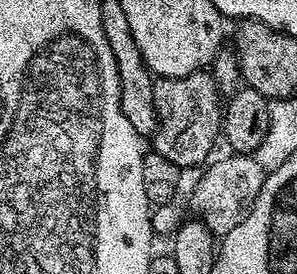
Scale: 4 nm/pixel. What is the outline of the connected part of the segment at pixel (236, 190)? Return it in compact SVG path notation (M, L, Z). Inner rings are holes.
M229 153L226 156L226 159L214 158L200 172L201 180L193 191L192 214L199 217L217 237L231 233L231 229L235 229L235 225L239 225L239 221L247 217L249 210L255 205L255 197L259 197L259 189L263 189L267 174L253 155Z

